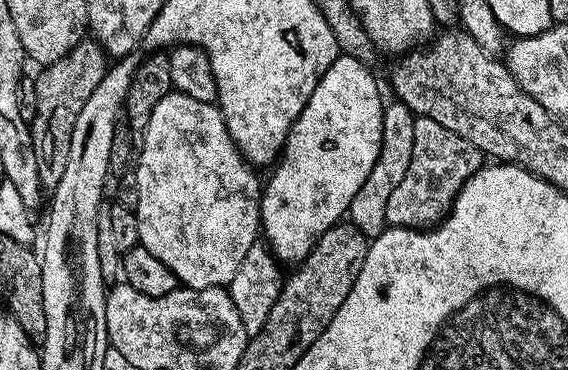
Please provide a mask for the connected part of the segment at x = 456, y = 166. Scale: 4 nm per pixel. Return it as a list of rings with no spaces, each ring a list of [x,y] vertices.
[[[418,117],[414,124],[412,161],[408,161],[404,178],[388,197],[386,222],[392,227],[429,229],[446,218],[462,186],[484,165],[484,156],[476,145],[472,145],[472,141],[464,141],[460,133],[444,129],[444,125],[439,125],[437,121]]]

